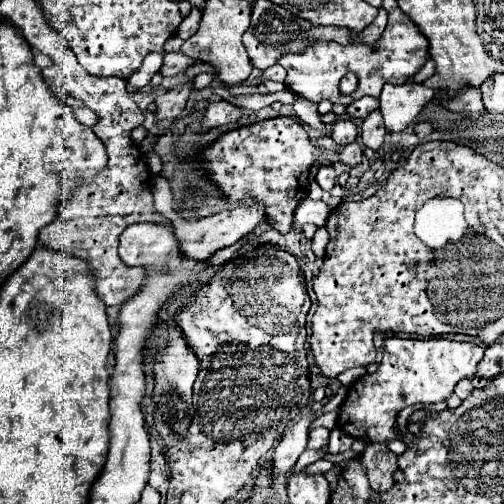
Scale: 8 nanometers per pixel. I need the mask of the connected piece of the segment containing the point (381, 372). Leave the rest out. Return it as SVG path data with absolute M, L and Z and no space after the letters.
M389 335L377 371L363 375L349 387L347 399L339 409L337 427L363 443L387 444L392 439L402 440L402 435L396 430L397 413L409 405L433 405L445 401L461 379L475 375L481 359L483 347L475 343L457 343L449 339L401 339Z

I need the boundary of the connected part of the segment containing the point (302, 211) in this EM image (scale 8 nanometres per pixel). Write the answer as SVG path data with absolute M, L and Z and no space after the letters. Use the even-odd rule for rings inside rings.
M305 199L299 205L299 209L295 211L295 227L305 225L305 223L315 223L317 227L321 227L327 223L329 213L331 213L331 207L327 203L323 203L321 199L319 201Z

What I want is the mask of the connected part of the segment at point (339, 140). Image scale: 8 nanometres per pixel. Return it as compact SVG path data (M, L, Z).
M337 120L332 126L332 137L339 146L354 142L357 134L357 126L350 120Z

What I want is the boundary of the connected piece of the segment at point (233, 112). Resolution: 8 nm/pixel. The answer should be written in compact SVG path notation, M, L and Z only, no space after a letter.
M223 99L219 101L211 101L207 107L205 107L205 115L203 115L203 123L201 123L201 133L207 133L211 131L213 127L219 127L219 125L227 125L227 123L233 123L241 117L241 107L235 107Z

